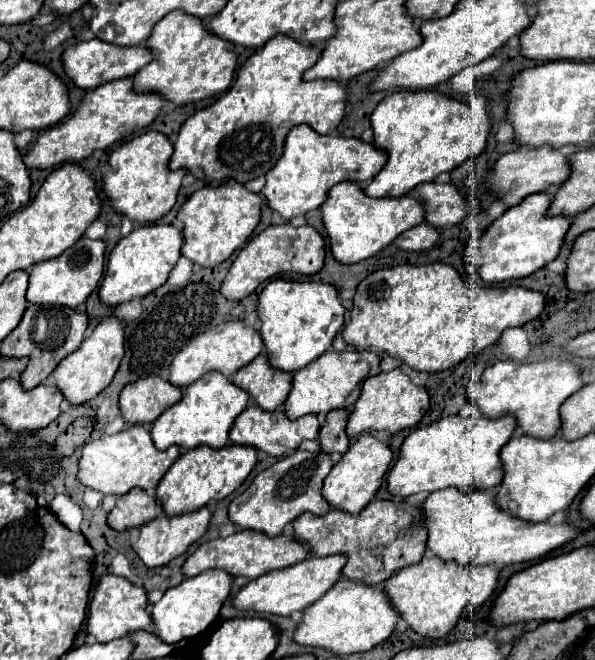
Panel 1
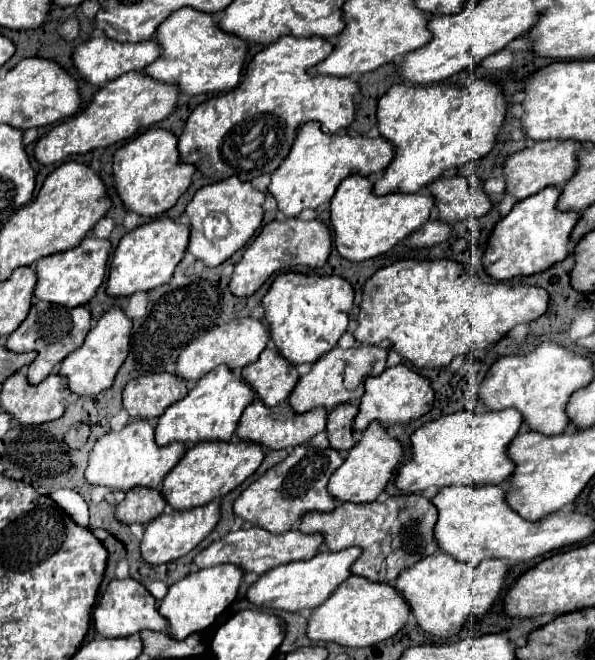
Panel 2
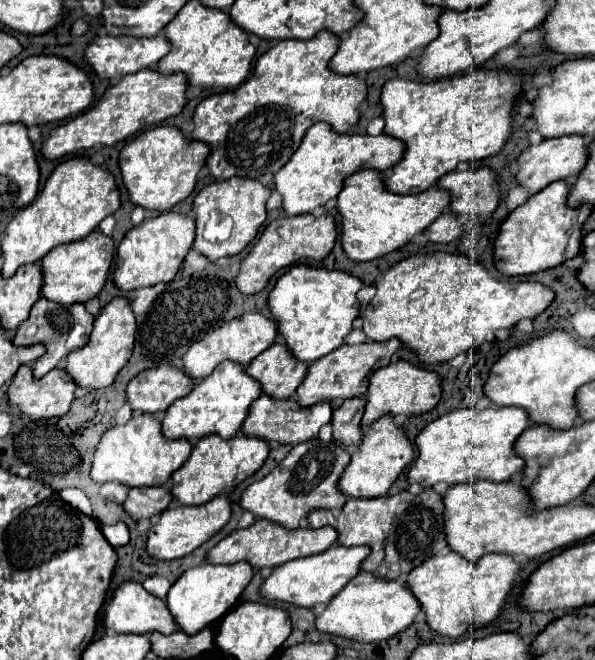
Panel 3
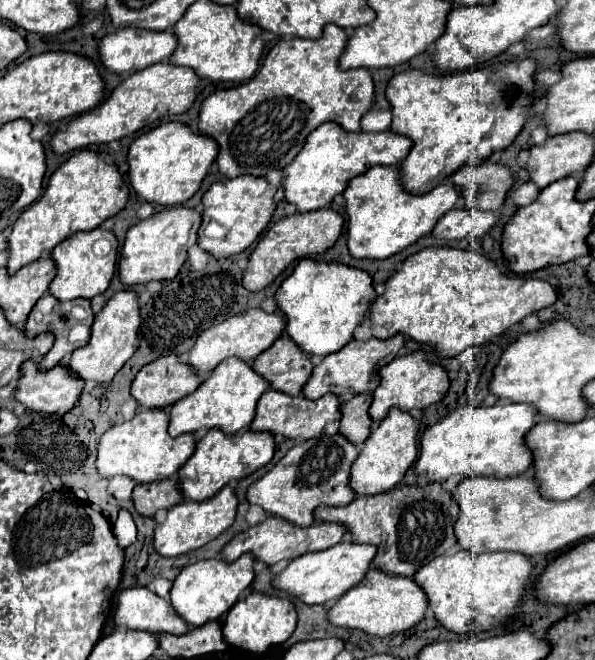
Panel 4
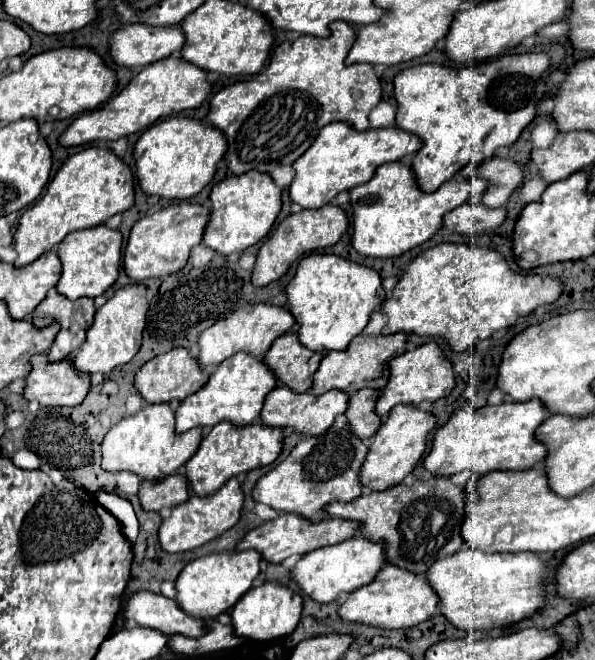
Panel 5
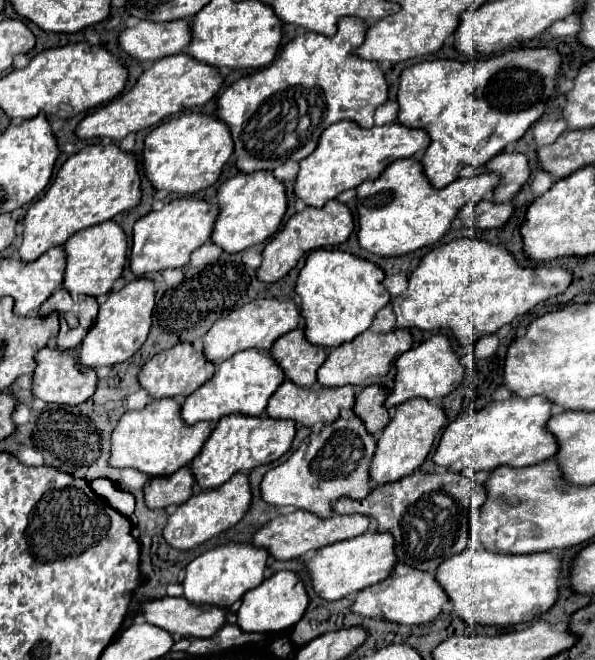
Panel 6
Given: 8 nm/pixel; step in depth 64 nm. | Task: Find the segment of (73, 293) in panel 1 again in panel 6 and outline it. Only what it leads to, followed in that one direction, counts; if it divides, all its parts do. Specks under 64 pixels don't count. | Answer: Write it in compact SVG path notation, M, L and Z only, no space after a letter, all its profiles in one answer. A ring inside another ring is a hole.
M110 222L90 226L86 230L76 232L64 242L64 254L66 254L66 272L64 272L64 290L70 292L70 296L100 296L108 294L112 284L120 278L122 268L126 264L128 254L128 242L124 230Z

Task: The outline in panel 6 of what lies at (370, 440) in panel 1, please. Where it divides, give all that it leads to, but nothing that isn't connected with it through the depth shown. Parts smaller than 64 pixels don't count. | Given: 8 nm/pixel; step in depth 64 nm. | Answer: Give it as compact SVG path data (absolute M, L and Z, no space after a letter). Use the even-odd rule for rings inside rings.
M414 398L410 402L396 406L392 410L388 426L382 430L376 442L376 452L370 464L370 480L374 484L390 484L410 476L426 460L434 444L434 438L444 424L446 424L444 410L438 404L430 404L428 400Z

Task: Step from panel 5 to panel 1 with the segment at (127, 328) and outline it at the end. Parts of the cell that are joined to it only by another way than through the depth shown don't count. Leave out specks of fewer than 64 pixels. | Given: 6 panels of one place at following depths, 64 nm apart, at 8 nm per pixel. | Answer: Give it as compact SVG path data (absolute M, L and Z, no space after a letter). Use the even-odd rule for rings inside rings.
M104 318L94 328L90 338L86 338L76 352L66 356L56 366L56 370L46 378L44 384L56 386L64 394L64 400L68 400L70 406L86 404L88 400L96 398L112 382L122 356L124 356L124 326L118 318Z

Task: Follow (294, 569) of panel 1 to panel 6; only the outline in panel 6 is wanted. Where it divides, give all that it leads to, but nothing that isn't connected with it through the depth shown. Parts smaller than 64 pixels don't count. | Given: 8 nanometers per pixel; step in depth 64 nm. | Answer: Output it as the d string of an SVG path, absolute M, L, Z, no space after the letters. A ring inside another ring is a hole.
M366 532L356 538L320 548L312 558L304 562L304 568L308 572L312 590L322 600L334 602L344 596L352 596L360 592L362 588L368 588L370 584L376 584L378 580L382 580L382 576L386 576L386 572L390 572L394 564L396 564L394 540L390 540L390 536L382 532L372 532L372 534Z

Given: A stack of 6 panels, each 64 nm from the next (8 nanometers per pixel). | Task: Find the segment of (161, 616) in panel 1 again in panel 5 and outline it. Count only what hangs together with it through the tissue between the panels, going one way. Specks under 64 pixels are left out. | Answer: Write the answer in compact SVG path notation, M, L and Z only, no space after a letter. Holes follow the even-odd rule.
M244 550L244 552L222 552L222 554L208 554L202 556L194 562L188 562L180 576L176 578L176 602L178 606L194 618L200 620L216 620L222 612L230 610L242 594L246 594L256 576L260 574L260 564L262 556L254 550Z

